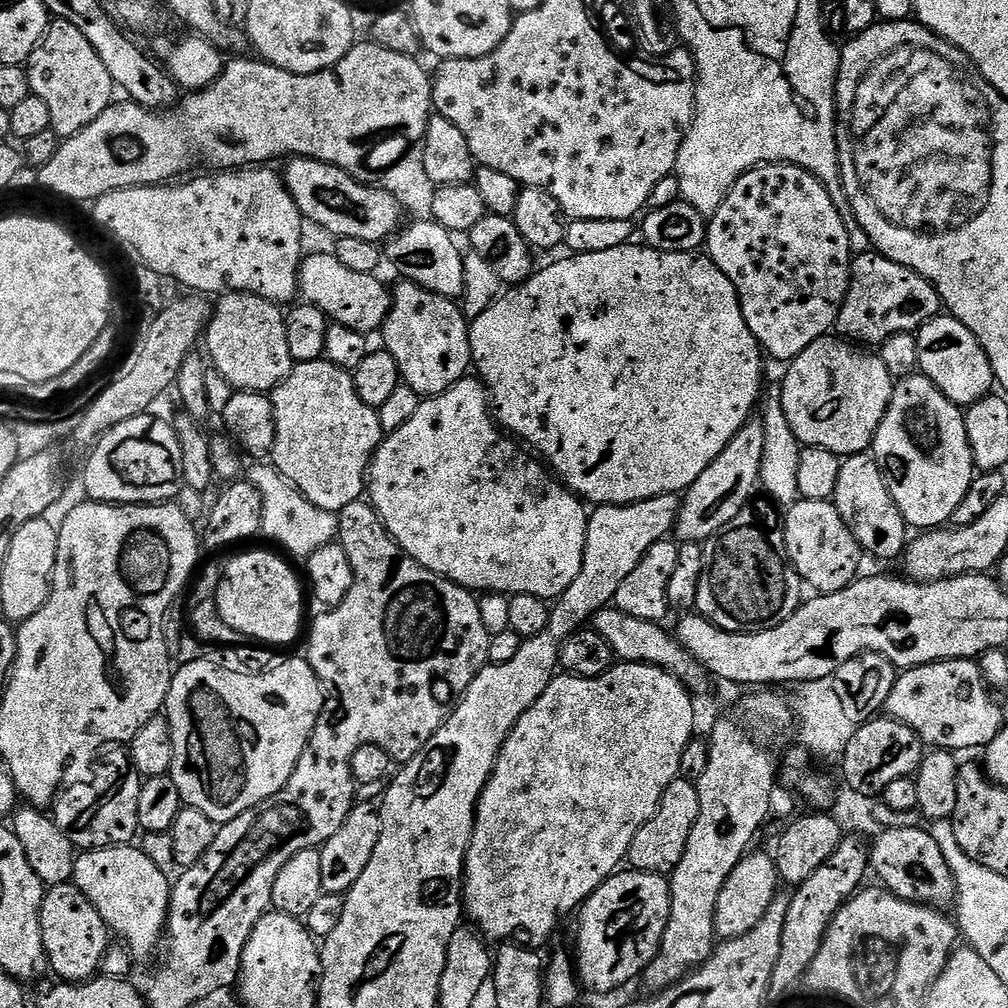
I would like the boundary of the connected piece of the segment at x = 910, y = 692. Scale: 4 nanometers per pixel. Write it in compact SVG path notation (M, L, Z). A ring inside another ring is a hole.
M975 659L970 660L939 660L937 664L923 664L917 668L910 668L901 671L894 682L894 690L890 690L890 698L886 705L886 712L889 717L904 723L910 730L917 733L925 745L931 746L936 750L957 750L956 748L977 748L983 750L987 748L990 742L994 742L994 738L1000 732L1000 729L1005 727L1004 712L996 705L995 695L990 691L987 682L980 672L979 663Z

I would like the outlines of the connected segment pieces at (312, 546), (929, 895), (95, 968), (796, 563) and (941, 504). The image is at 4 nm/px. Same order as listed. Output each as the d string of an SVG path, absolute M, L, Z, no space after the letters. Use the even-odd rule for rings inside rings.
M256 462L247 469L246 478L262 495L263 526L261 533L284 546L290 553L306 558L324 545L333 543L339 535L339 517L314 506L279 471L275 465Z
M886 828L881 836L870 844L870 868L881 885L898 898L915 904L926 904L929 908L948 910L956 902L956 883L938 842L934 842L931 831L911 828Z
M54 884L45 891L40 929L51 971L57 972L61 981L87 982L101 971L110 947L110 933L98 910L75 884Z
M799 499L787 512L782 520L784 545L788 560L801 581L807 587L809 584L813 588L811 591L816 594L837 592L850 586L861 571L862 549L854 534L850 534L846 522L842 522L836 505L826 500Z
M923 374L895 381L890 406L878 426L870 452L876 457L904 521L913 529L920 528L916 530L935 530L947 525L974 479L964 412Z

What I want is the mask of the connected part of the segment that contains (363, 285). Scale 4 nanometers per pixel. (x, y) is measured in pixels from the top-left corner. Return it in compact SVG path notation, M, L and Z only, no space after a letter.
M316 252L305 255L300 266L300 286L299 295L303 297L309 304L313 304L318 310L322 310L327 314L329 321L346 326L355 332L363 332L371 334L372 331L383 329L384 320L388 316L388 312L392 308L393 293L390 288L380 281L381 277L376 274L358 274L348 267L342 266L342 262L338 262L338 258L331 252Z

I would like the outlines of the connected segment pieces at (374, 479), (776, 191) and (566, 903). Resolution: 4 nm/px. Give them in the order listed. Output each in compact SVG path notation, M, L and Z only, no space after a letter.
M476 378L460 380L442 394L421 399L418 410L414 410L414 418L410 418L406 426L385 435L384 441L380 443L380 449L372 458L372 465L368 468L366 496L372 507L376 509L376 513L379 514L381 522L388 528L388 533L395 538L402 551L410 554L414 562L426 566L426 570L447 580L453 580L455 584L476 594L481 594L480 592L508 592L507 594L512 596L530 594L534 598L555 602L570 586L570 582L578 578L584 565L590 512L589 509L584 509L585 501L571 488L561 483L535 455L527 456L523 452L525 449L515 439L500 440L499 434L501 435L497 421L490 411L488 389Z
M762 164L760 167L752 168L744 173L732 187L730 194L722 202L722 206L718 206L716 213L708 220L706 252L712 257L718 270L722 270L722 274L726 274L726 278L730 278L734 290L740 295L740 305L742 314L746 318L746 326L750 326L750 334L754 334L754 338L767 355L769 352L776 360L791 362L794 358L798 358L798 354L802 354L802 350L806 350L806 346L818 342L835 329L844 295L848 292L848 278L852 274L854 253L850 246L850 238L846 234L846 226L826 190L826 186L814 174L793 164Z
M620 662L601 676L571 674L553 676L550 686L546 686L546 690L534 702L534 706L530 706L530 710L522 714L522 718L506 738L492 776L488 779L476 807L476 825L470 838L468 856L464 859L464 906L467 915L469 917L472 915L471 923L489 941L508 942L513 938L519 938L532 946L546 943L556 932L560 908L579 909L588 896L594 894L598 886L602 886L602 882L616 875L621 865L627 861L628 851L634 842L634 834L638 834L638 830L642 830L642 826L646 826L646 822L654 818L662 802L662 794L666 794L666 786L670 786L670 782L674 782L680 776L682 754L696 736L693 697L693 693L689 692L687 686L678 678L674 678L674 674L649 664Z

